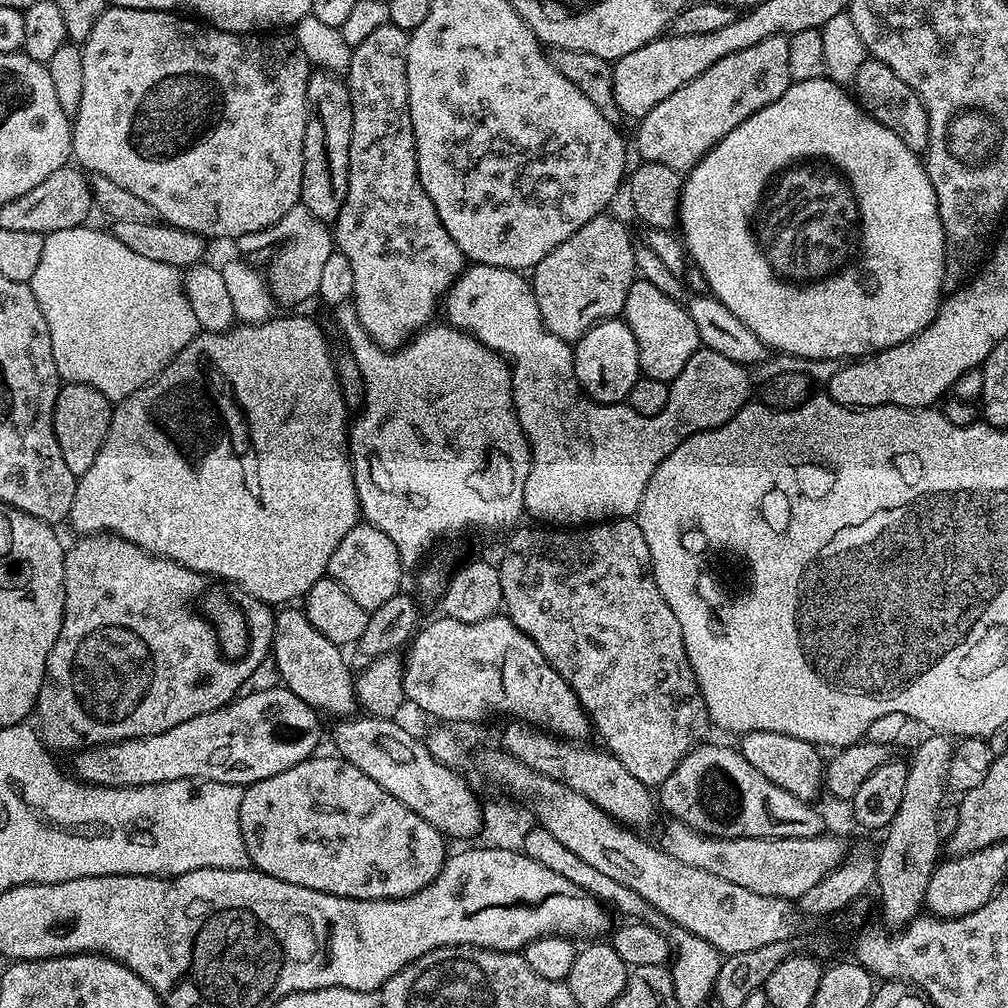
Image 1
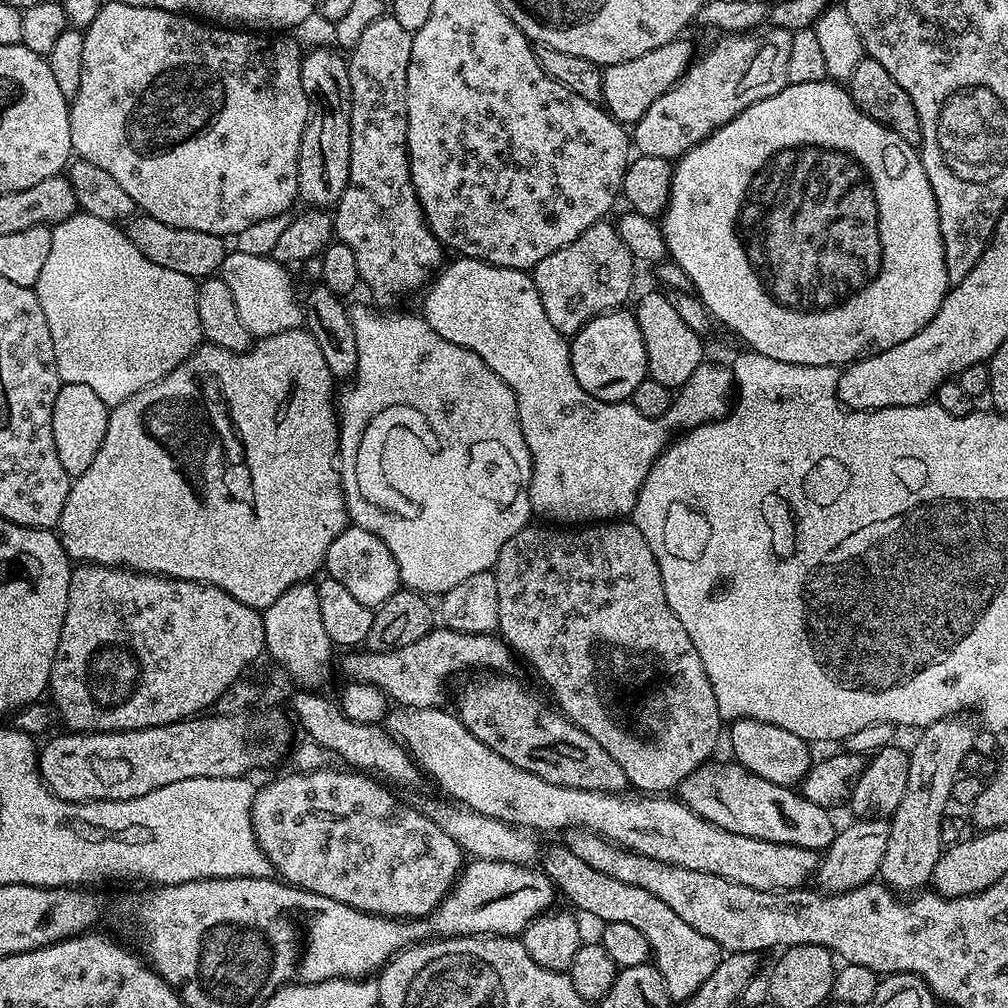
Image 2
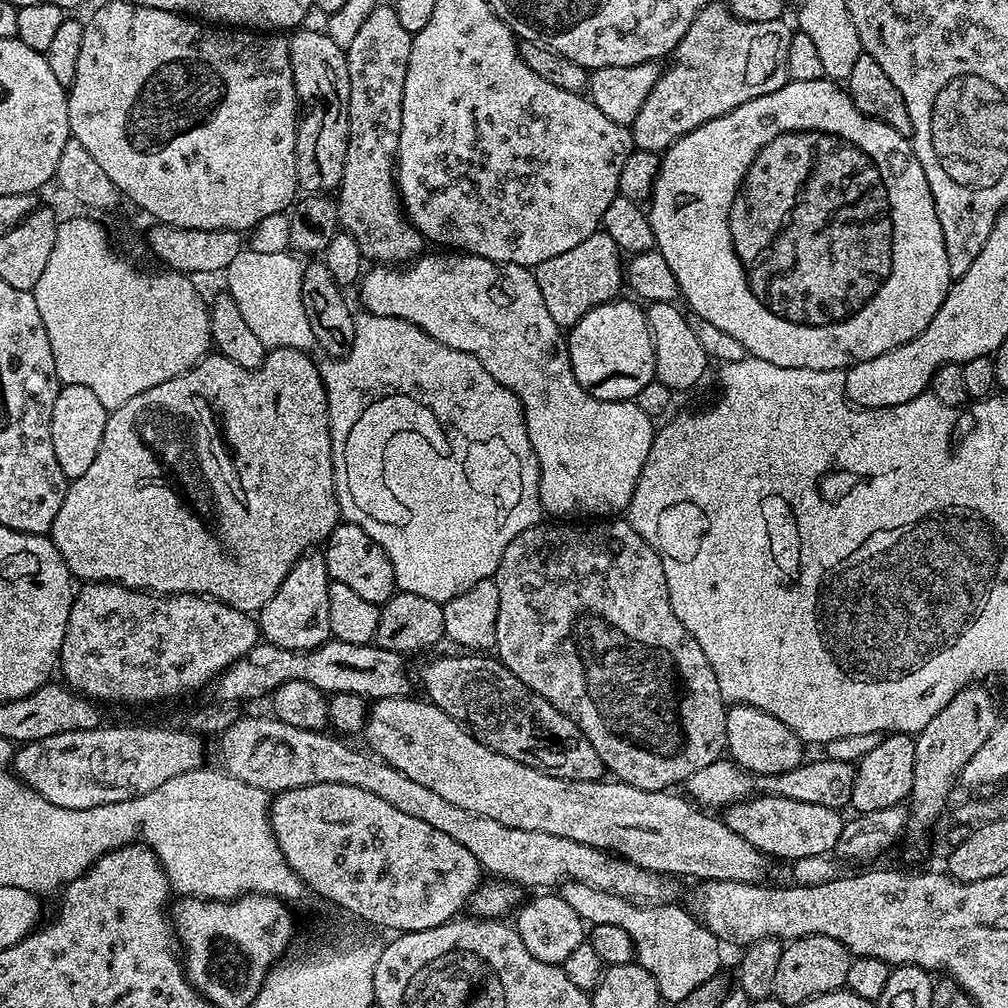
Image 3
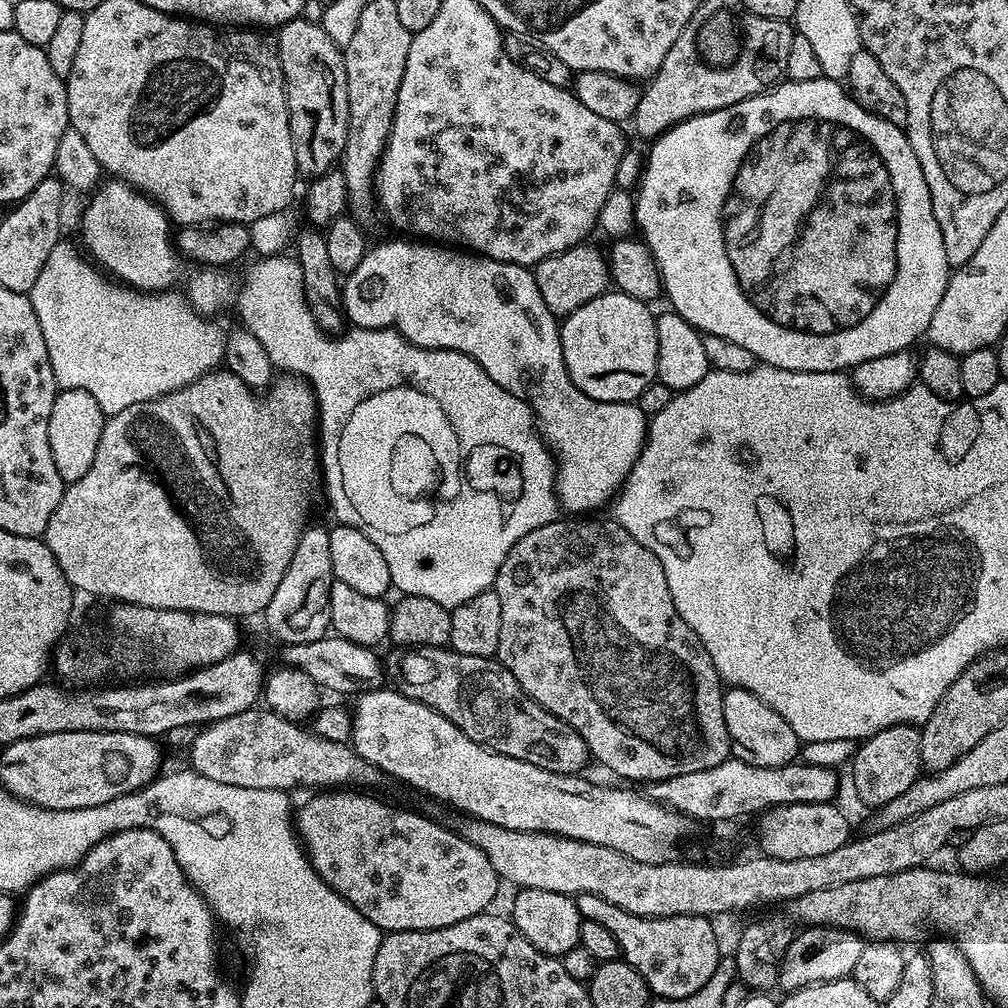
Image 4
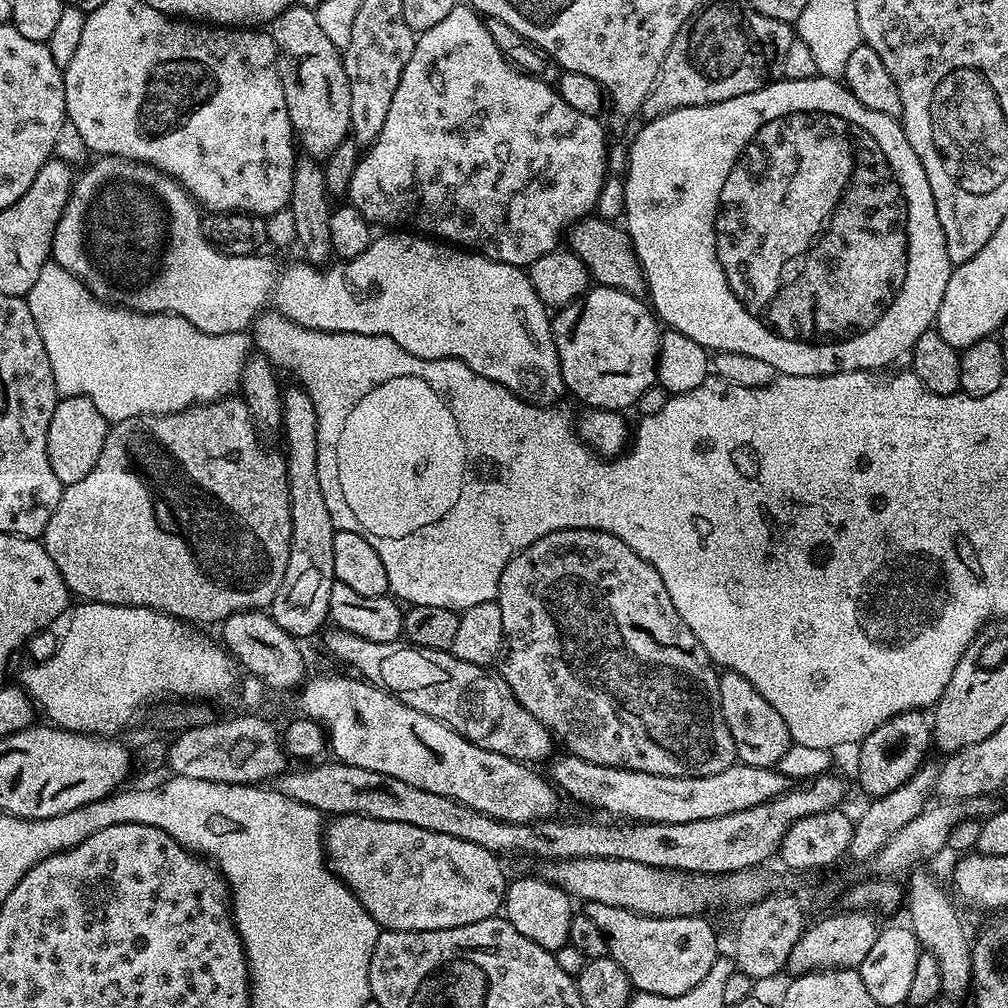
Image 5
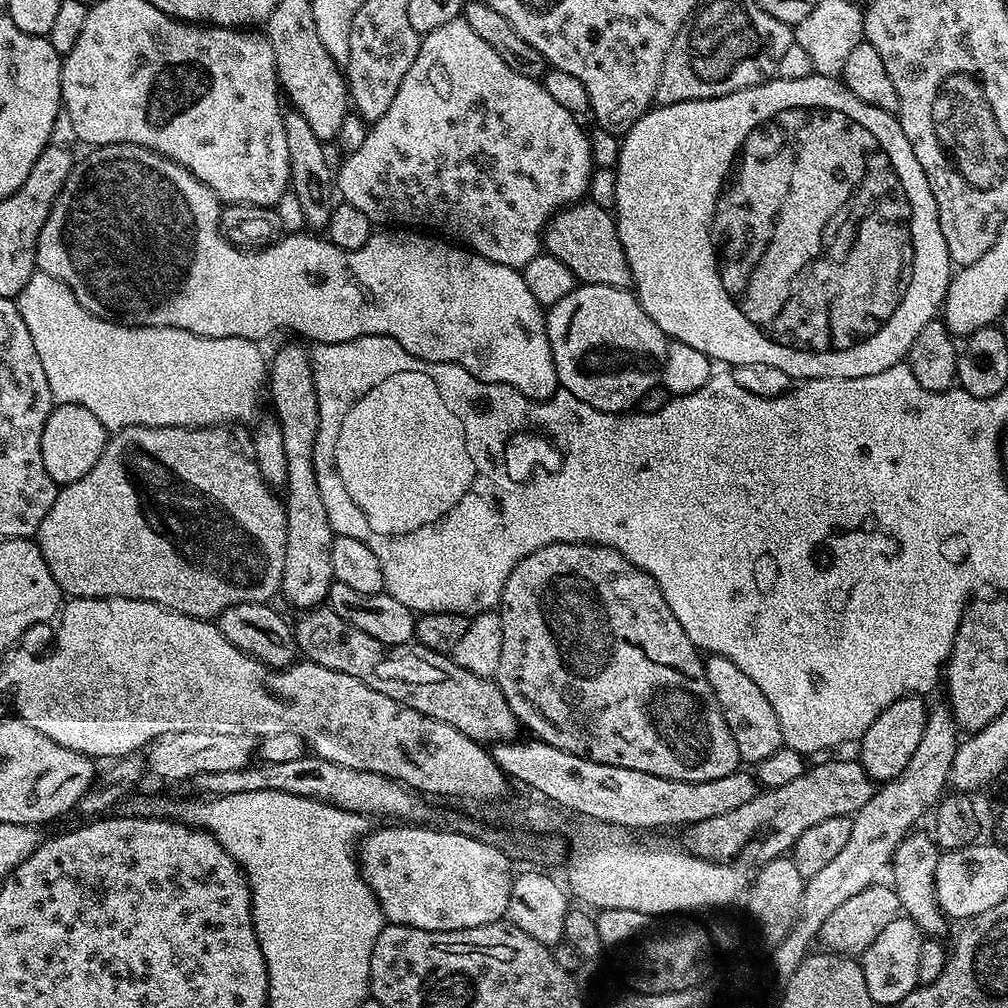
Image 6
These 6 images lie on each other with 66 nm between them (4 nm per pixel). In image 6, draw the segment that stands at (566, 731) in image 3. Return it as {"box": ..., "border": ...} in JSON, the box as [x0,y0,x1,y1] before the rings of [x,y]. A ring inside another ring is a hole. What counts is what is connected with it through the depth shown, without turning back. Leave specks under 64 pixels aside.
{"box":[294,606,522,746],"border":[[[317,606],[299,613],[294,620],[294,639],[296,647],[304,652],[309,661],[318,666],[326,666],[326,670],[338,670],[342,674],[350,674],[350,678],[358,678],[370,690],[378,690],[378,694],[386,694],[386,698],[394,698],[402,706],[410,710],[418,710],[418,714],[426,714],[438,722],[446,722],[446,726],[454,726],[462,734],[469,736],[481,746],[502,744],[506,740],[515,740],[521,735],[522,725],[517,720],[514,710],[506,702],[502,690],[496,685],[495,679],[470,674],[470,670],[462,670],[451,655],[423,648],[421,644],[411,646],[396,646],[386,651],[386,645],[370,638],[370,634],[362,634],[350,622],[338,618],[334,610],[327,606]]]}

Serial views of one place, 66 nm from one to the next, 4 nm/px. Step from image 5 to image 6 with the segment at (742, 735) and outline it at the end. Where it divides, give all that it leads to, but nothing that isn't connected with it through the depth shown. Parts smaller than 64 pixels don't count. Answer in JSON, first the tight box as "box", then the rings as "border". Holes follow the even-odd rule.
{"box":[704,655,784,765],"border":[[[709,655],[704,660],[706,682],[710,682],[710,690],[714,690],[714,698],[722,710],[722,718],[726,718],[726,726],[730,726],[730,734],[734,734],[734,742],[738,746],[738,754],[745,765],[761,764],[770,754],[784,747],[782,726],[778,722],[778,714],[774,714],[774,706],[766,699],[766,694],[748,675],[742,674],[734,662],[725,656]]]}

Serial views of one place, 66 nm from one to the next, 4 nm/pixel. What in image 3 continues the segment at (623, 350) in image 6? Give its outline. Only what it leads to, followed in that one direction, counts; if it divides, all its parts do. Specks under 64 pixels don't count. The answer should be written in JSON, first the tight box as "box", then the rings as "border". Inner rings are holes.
{"box":[566,299,656,401],"border":[[[624,299],[594,306],[566,336],[574,378],[599,400],[635,401],[638,390],[656,379],[654,342],[645,309]]]}

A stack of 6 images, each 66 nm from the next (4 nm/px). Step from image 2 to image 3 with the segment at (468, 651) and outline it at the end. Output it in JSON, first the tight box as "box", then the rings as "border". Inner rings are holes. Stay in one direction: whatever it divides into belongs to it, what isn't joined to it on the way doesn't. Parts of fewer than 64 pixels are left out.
{"box":[214,638,412,702],"border":[[[335,638],[328,639],[320,648],[310,652],[295,652],[267,642],[257,642],[238,662],[220,673],[214,681],[215,699],[220,702],[243,702],[271,697],[272,691],[286,682],[308,680],[325,694],[349,692],[369,701],[408,696],[412,684],[404,669],[405,657],[398,652],[377,648],[374,643],[351,644]]]}

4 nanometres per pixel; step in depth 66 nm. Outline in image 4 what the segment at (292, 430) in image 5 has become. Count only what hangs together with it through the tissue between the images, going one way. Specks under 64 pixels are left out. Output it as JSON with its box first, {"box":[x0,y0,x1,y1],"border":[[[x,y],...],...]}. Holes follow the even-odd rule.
{"box":[262,527,334,645],"border":[[[305,527],[298,538],[298,546],[294,546],[294,558],[290,558],[290,566],[286,566],[286,574],[282,574],[282,582],[278,582],[278,590],[274,590],[274,598],[264,607],[262,619],[268,628],[284,640],[285,645],[309,644],[320,640],[329,631],[328,595],[334,583],[332,563],[330,562],[329,529]]]}

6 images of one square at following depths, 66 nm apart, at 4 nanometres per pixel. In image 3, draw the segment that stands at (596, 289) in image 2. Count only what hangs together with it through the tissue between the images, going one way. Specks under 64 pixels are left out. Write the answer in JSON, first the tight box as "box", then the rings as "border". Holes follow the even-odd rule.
{"box":[536,230,626,329],"border":[[[601,230],[590,234],[586,242],[566,250],[566,254],[558,254],[558,258],[546,258],[546,262],[536,265],[536,281],[538,290],[542,290],[542,302],[546,302],[546,310],[550,310],[550,318],[560,325],[561,329],[571,329],[594,306],[602,306],[606,302],[617,299],[621,295],[620,287],[626,284],[626,268],[622,263],[620,247]]]}

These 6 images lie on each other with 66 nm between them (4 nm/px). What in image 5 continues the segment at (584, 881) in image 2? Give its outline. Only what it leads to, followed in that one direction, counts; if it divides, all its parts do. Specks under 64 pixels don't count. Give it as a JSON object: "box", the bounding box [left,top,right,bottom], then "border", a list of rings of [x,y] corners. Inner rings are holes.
{"box":[582,900,716,996],"border":[[[593,900],[583,905],[582,912],[604,935],[607,955],[626,970],[636,992],[681,996],[686,994],[686,990],[694,990],[694,986],[710,974],[710,966],[714,966],[716,961],[716,932],[704,921],[703,915],[642,916],[639,912]]]}

